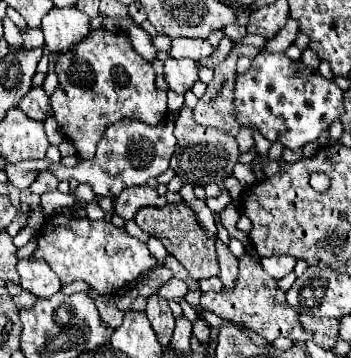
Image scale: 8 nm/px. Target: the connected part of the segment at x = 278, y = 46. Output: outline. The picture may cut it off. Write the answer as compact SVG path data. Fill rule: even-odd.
M287 19L287 25L285 25L273 39L269 39L269 41L265 43L265 49L263 49L263 51L267 51L267 53L285 53L287 47L293 45L297 33L299 33L297 21Z

